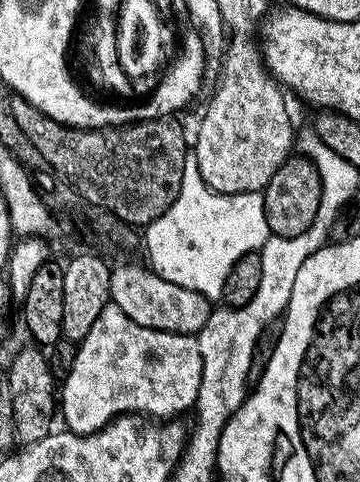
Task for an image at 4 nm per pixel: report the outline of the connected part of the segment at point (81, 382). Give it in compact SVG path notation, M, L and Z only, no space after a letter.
M108 303L101 311L101 315L97 315L97 323L93 323L89 335L85 335L85 339L78 342L76 349L79 350L76 351L75 358L71 361L71 370L68 371L63 385L61 381L61 413L63 409L63 421L67 424L64 426L70 432L96 433L97 430L104 429L116 417L124 415L142 415L148 419L175 419L181 415L179 413L185 409L190 410L194 406L197 391L201 387L201 351L198 340L194 336L185 333L166 333L149 327L141 327L141 323L133 323L133 319L129 319L129 315L125 315L125 311L121 311L121 307Z

